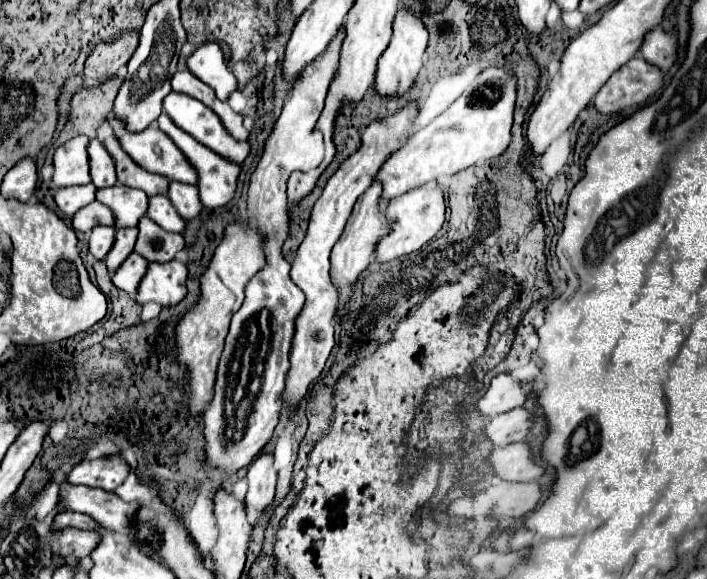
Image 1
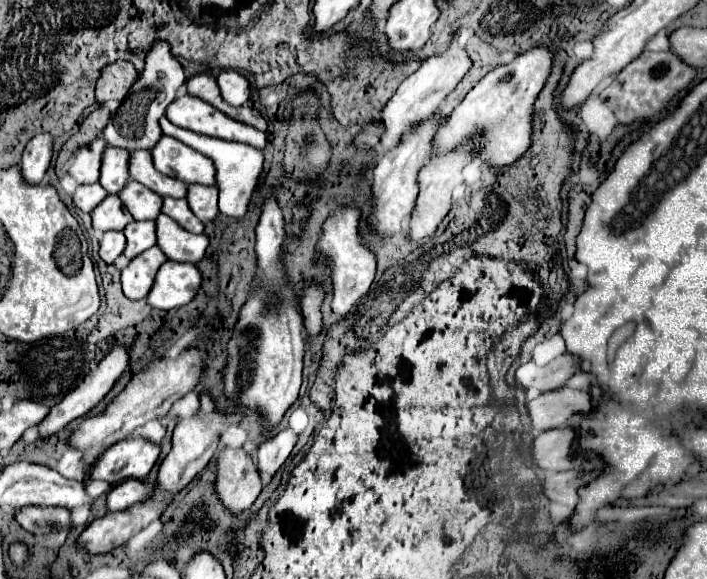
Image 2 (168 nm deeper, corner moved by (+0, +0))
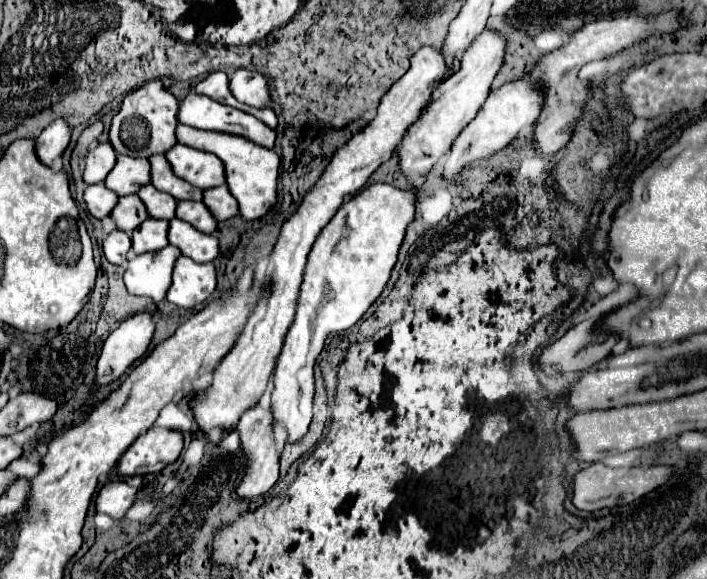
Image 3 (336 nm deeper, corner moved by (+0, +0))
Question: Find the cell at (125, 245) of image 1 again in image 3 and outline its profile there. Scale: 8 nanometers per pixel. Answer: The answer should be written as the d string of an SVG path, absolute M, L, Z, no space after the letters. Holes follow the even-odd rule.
M146 219L138 229L132 233L132 253L148 253L148 251L160 251L168 245L166 239L168 233L168 221L162 219Z

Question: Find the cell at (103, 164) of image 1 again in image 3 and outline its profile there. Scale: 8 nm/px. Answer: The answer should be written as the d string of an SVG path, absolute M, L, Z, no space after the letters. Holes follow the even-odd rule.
M118 155L114 169L104 179L104 185L120 197L136 193L146 183L150 183L148 159L132 159L130 155Z

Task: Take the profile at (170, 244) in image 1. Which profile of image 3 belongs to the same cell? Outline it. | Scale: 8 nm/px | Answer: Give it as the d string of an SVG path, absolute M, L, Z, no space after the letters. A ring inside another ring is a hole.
M176 217L170 219L168 241L196 263L208 263L218 255L218 239L214 235L200 233Z

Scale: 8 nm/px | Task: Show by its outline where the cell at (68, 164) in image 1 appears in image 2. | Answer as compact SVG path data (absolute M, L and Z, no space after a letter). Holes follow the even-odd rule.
M96 139L92 145L84 147L78 151L78 157L74 165L70 167L70 175L74 177L76 183L96 183L100 177L100 163L102 163L102 153L106 149L104 139Z

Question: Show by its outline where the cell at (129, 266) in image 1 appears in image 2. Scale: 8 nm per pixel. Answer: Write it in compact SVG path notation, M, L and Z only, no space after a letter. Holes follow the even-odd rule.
M152 247L138 257L134 257L128 267L122 269L122 289L124 295L132 301L146 299L154 285L154 277L162 263L166 263L168 257L160 251L160 247Z

